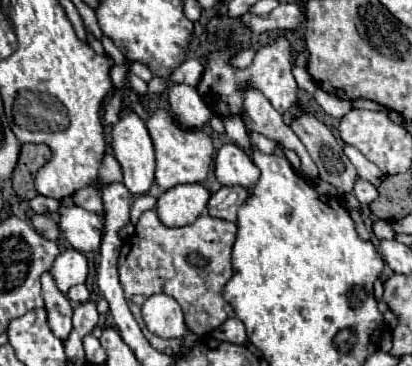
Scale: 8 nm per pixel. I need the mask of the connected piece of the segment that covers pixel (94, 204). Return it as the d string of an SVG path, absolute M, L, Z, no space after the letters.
M85 187L85 189L79 189L75 195L73 195L73 201L83 207L83 209L89 209L97 215L103 215L103 201L99 197L99 191L95 187Z

